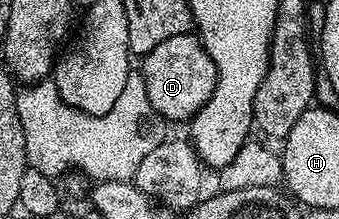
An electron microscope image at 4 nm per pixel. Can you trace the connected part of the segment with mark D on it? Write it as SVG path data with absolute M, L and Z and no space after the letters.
M195 32L174 35L174 39L166 39L154 47L154 51L143 54L144 69L142 76L146 83L146 95L150 95L150 103L154 111L163 117L165 122L191 122L192 116L199 111L214 95L216 86L216 68L214 59L206 55L206 47L200 42Z

